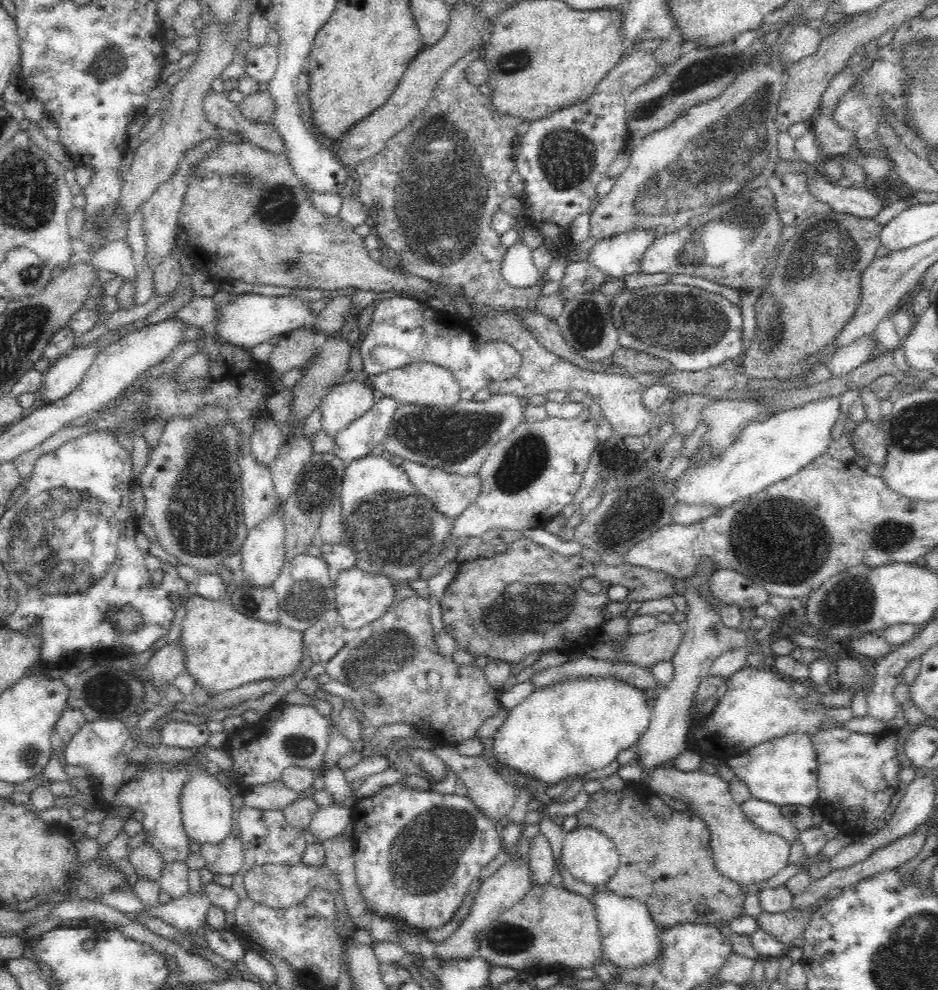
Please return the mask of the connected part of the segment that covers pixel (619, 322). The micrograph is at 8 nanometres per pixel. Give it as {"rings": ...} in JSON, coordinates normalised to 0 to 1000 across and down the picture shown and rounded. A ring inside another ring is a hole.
{"rings":[[[715,285],[676,292],[665,289],[650,305],[660,352],[708,364],[723,376],[755,376],[774,364],[788,366],[792,360],[789,314],[768,297]]]}

